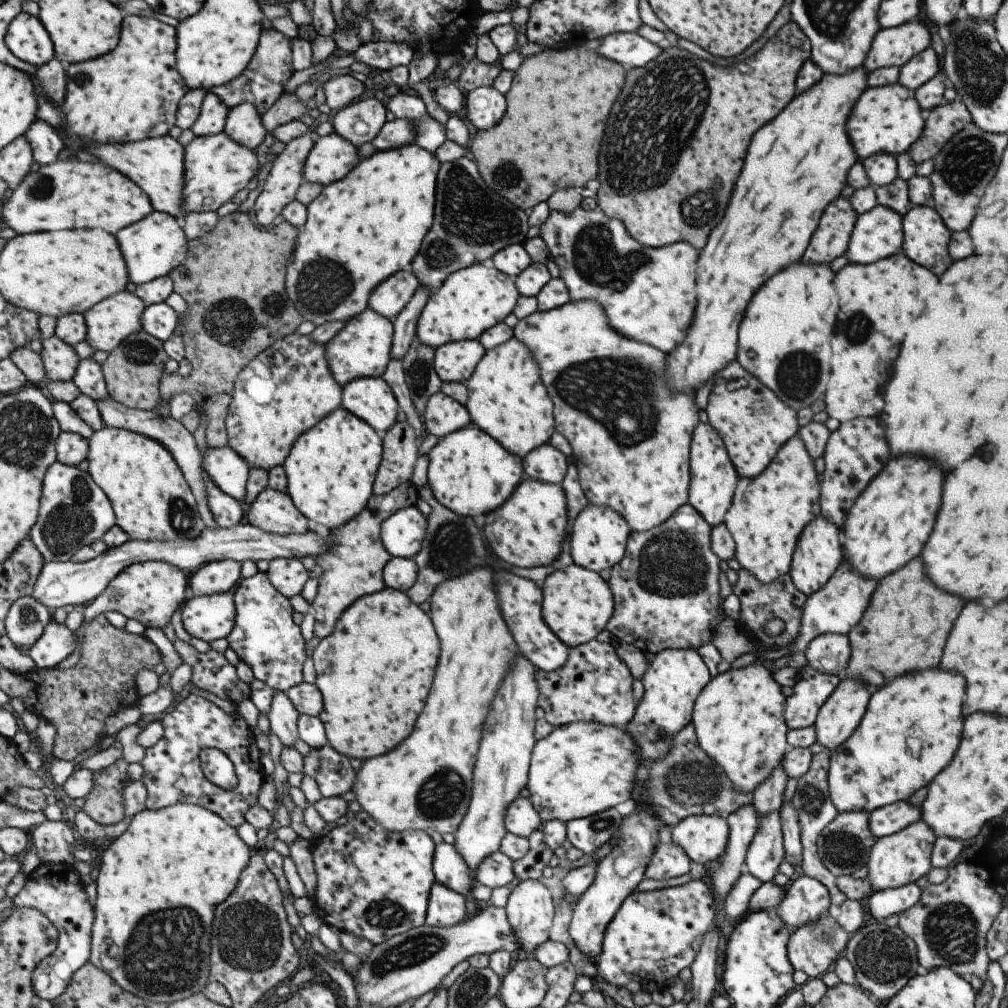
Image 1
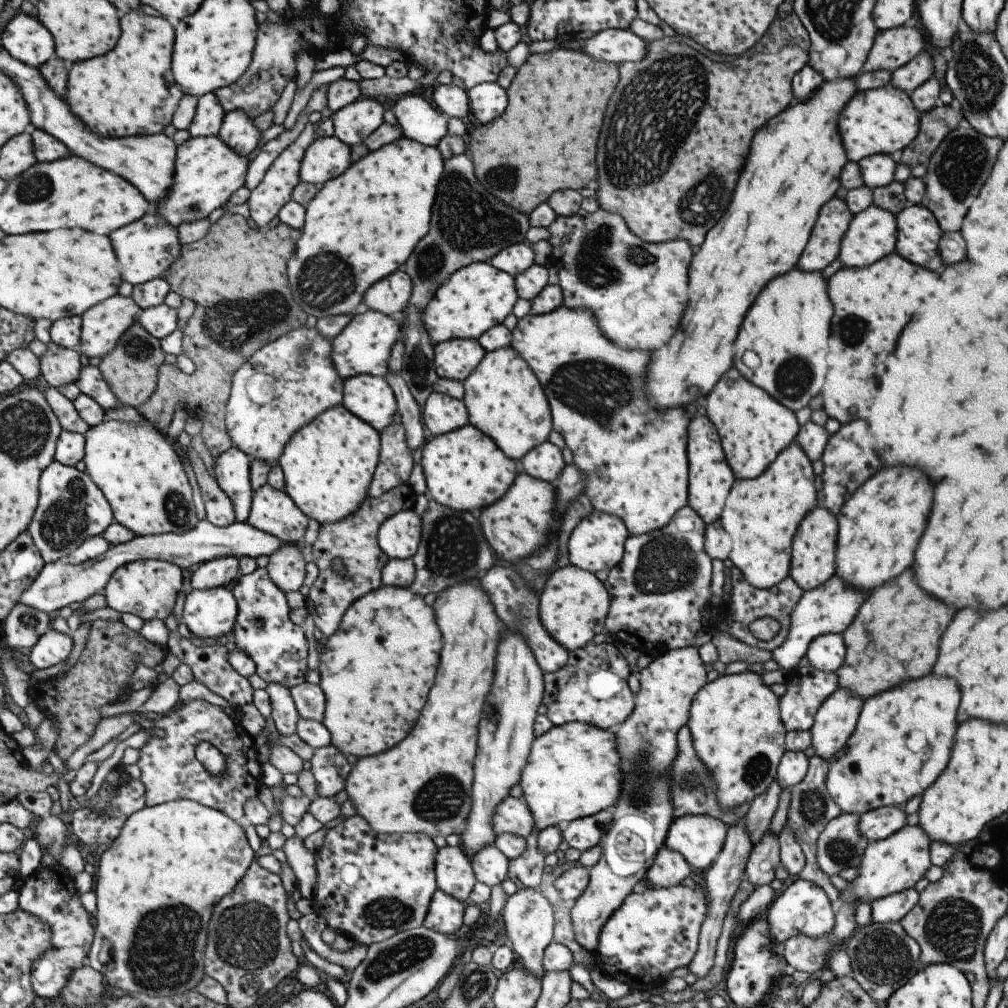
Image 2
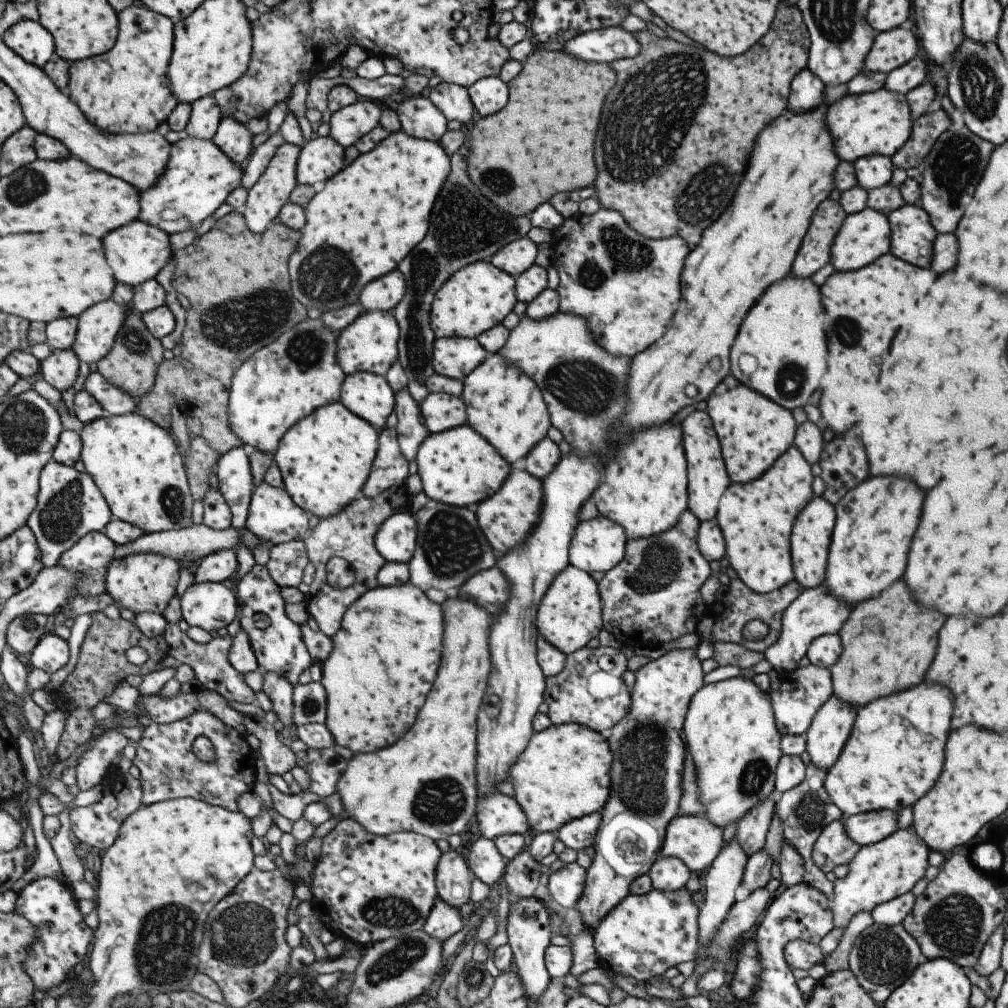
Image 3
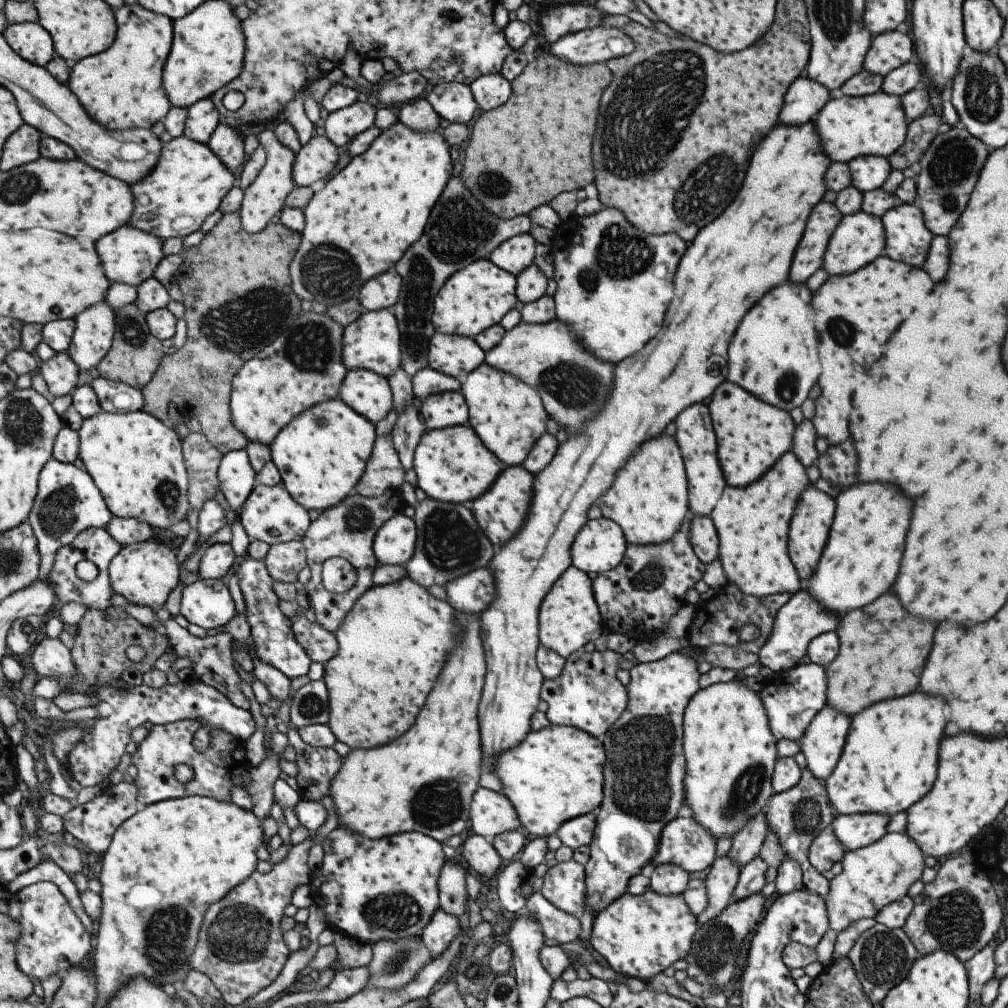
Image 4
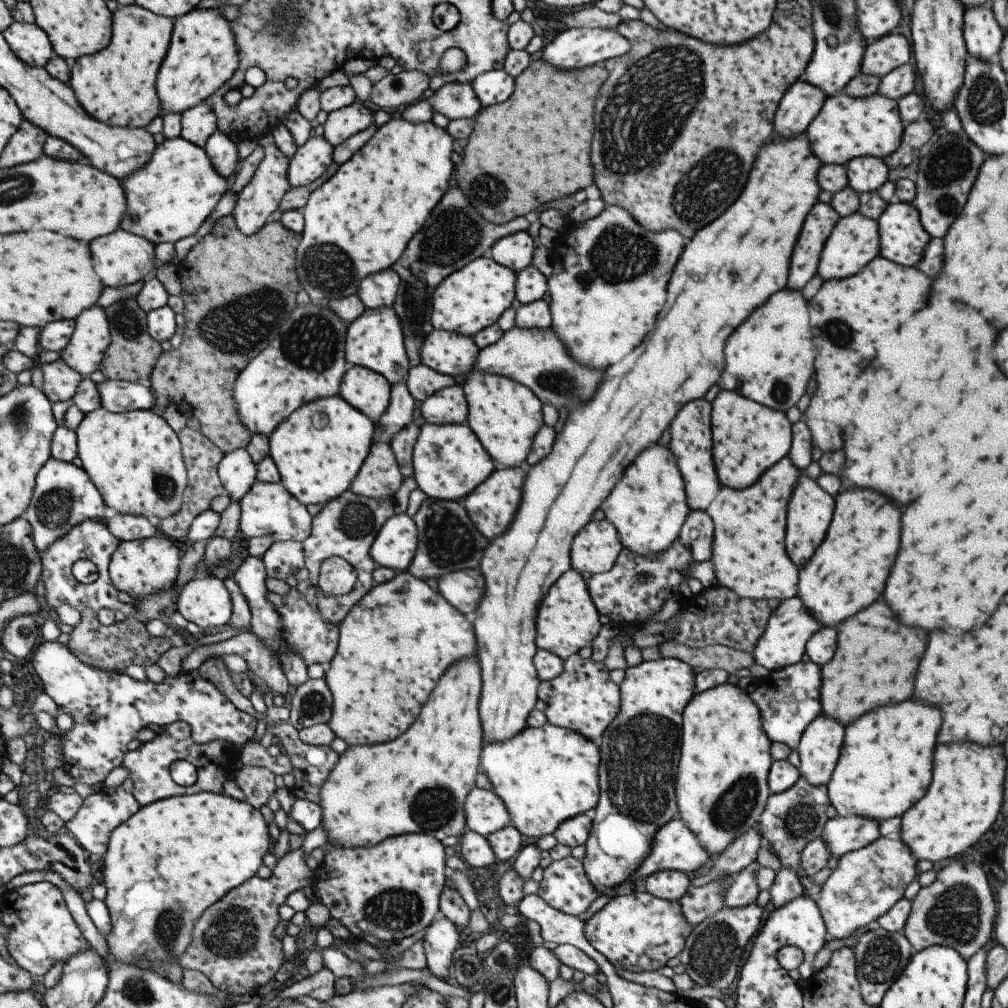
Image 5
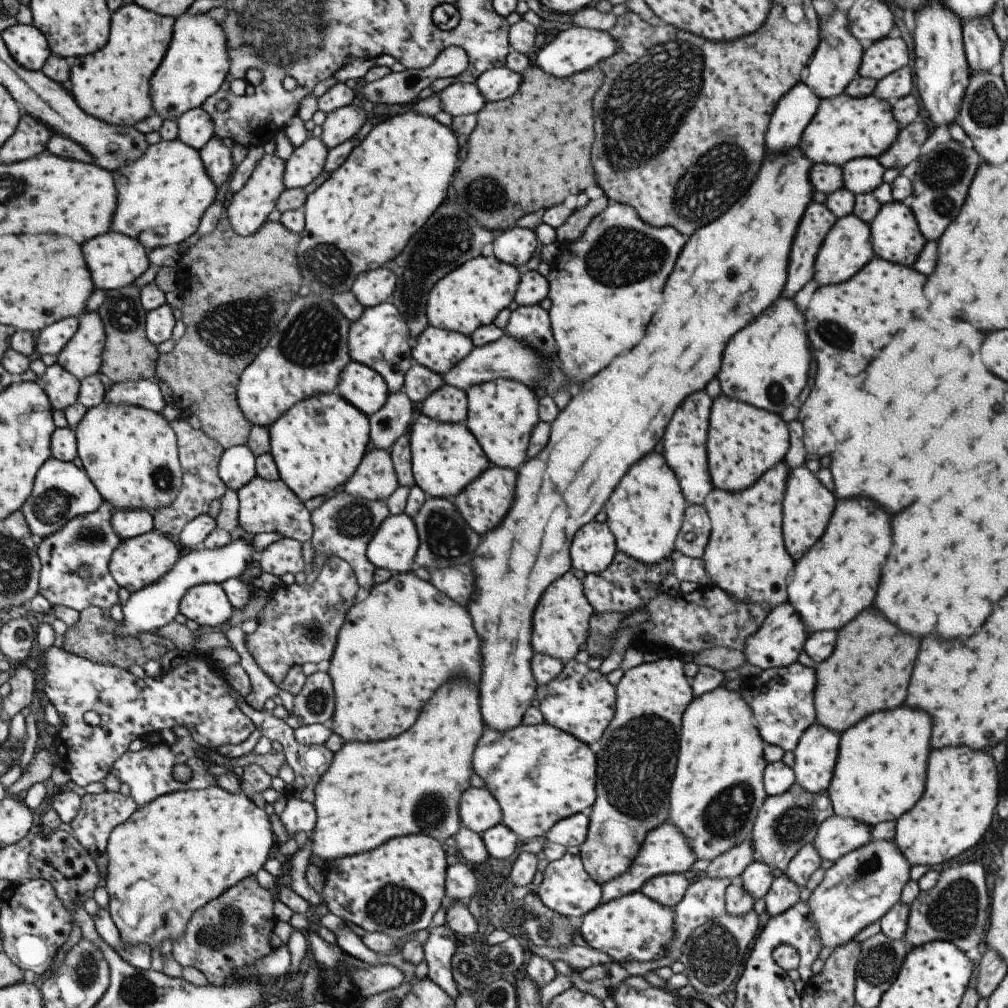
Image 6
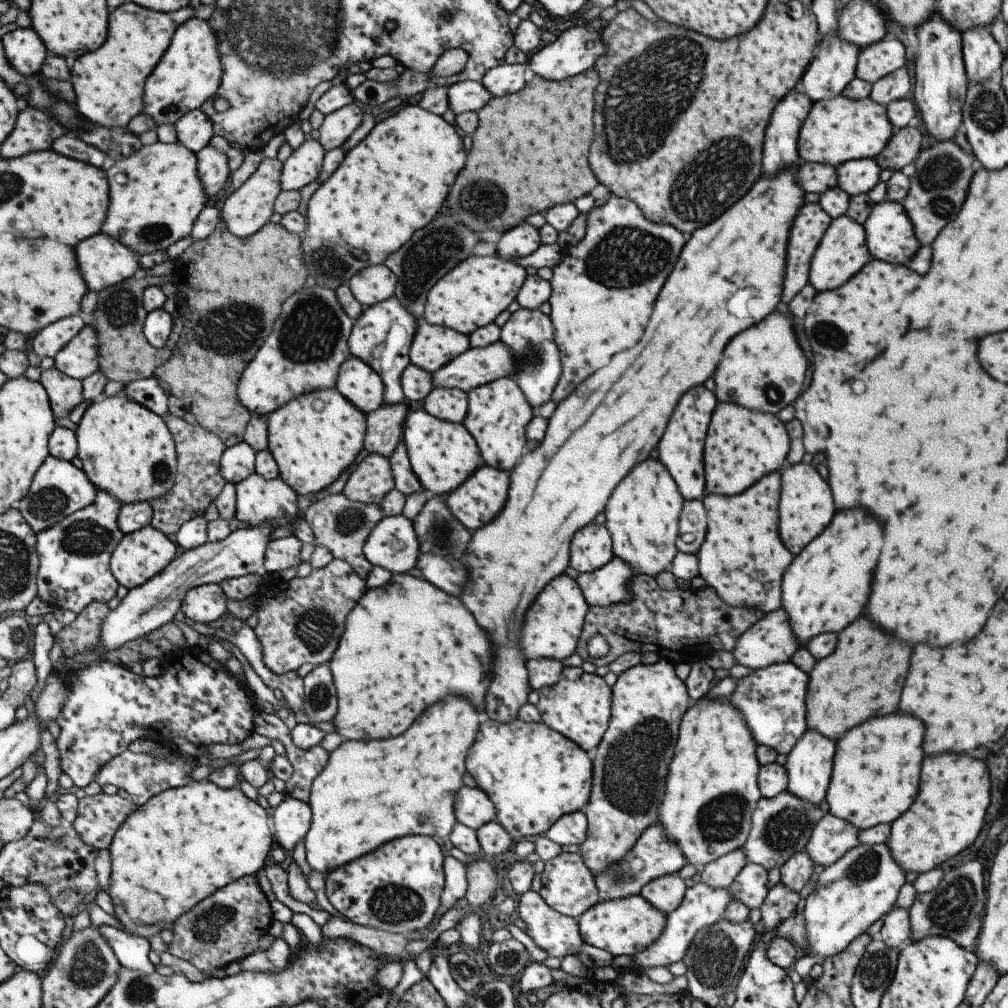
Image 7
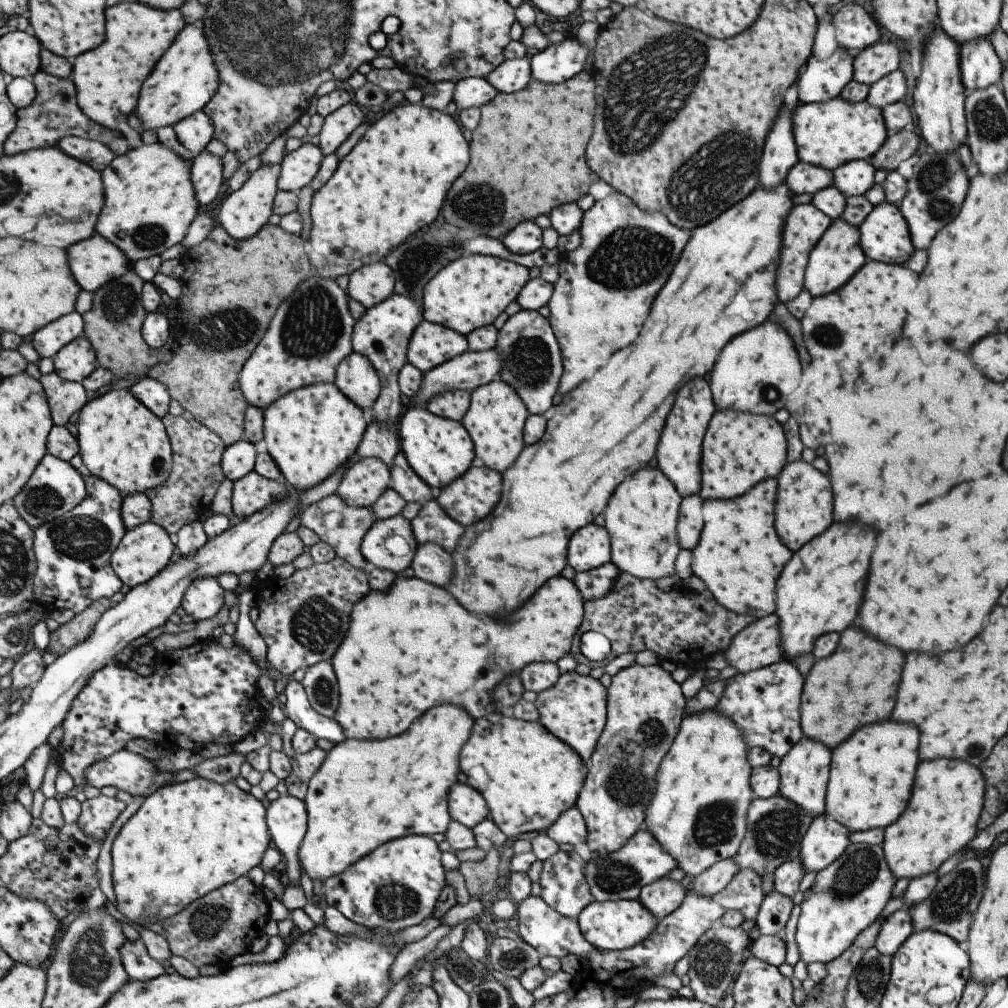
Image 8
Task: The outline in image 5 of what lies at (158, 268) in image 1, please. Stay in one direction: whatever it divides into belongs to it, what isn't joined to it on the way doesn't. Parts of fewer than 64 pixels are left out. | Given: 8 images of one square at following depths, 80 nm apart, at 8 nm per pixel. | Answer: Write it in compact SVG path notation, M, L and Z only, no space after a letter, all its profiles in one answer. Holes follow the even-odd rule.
M119 228L109 236L103 236L91 244L91 254L95 256L95 268L107 287L119 288L145 280L154 275L157 268L155 244L147 237L139 236L127 229Z

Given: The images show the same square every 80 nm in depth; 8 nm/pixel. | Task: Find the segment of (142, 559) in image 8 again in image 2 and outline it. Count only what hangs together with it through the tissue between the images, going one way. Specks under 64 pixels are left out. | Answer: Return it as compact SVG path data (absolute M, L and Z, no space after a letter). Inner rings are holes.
M147 559L135 561L115 571L113 577L103 591L109 607L121 612L130 612L139 616L143 621L157 618L163 620L169 616L173 602L184 584L183 576L178 565L169 561Z

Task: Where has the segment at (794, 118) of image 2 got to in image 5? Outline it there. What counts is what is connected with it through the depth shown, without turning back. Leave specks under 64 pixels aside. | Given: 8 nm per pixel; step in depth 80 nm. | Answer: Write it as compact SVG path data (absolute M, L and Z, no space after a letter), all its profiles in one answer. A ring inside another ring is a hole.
M803 132L787 140L775 138L759 148L739 198L719 218L695 232L683 248L667 284L667 300L655 318L657 326L643 338L643 344L629 352L629 356L605 370L603 382L591 402L567 416L547 458L529 468L523 484L523 500L509 530L485 549L480 560L485 596L473 620L481 668L478 717L483 744L502 743L527 727L526 716L537 702L536 692L541 681L532 662L534 651L538 649L535 617L549 587L570 569L569 546L573 536L587 524L593 510L611 492L631 458L647 444L659 440L661 432L683 404L701 398L719 380L723 370L723 344L733 328L739 326L751 310L763 304L763 300L785 286L793 244L821 191L816 176L823 162L809 150L810 142L805 136Z

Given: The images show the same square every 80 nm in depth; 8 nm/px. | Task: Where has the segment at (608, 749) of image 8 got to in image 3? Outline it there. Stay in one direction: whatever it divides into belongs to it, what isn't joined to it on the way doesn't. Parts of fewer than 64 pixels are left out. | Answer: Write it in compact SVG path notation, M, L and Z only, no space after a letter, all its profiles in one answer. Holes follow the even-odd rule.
M692 648L665 651L661 656L651 659L651 662L640 667L634 675L635 682L629 694L631 705L625 716L605 734L605 742L611 752L611 768L609 768L611 785L607 802L599 811L601 820L592 845L595 854L589 868L585 870L583 892L574 906L581 916L581 923L591 928L613 906L630 894L628 888L633 880L649 871L660 855L667 824L678 816L681 798L679 782L685 760L685 748L681 739L683 720L691 698L703 686L704 676L700 661Z

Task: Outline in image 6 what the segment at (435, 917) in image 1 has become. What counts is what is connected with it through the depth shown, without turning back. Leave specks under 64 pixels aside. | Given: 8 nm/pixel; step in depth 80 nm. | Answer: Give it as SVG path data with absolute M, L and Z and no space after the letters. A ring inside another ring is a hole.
M446 923L427 928L427 931L427 939L422 944L424 961L428 968L426 976L443 990L447 996L454 999L459 994L450 967L451 957L458 949L455 933Z

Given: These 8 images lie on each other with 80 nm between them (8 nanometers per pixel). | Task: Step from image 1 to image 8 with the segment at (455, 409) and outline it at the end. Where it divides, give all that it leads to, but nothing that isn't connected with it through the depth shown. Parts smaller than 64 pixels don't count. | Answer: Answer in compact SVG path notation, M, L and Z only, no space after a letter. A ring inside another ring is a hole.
M447 389L445 392L431 396L423 407L435 416L460 422L461 417L467 412L469 399L470 392Z

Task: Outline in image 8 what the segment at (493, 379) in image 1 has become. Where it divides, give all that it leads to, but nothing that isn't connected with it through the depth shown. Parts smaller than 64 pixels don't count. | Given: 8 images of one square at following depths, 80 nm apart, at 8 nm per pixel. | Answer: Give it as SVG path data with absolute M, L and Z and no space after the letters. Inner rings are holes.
M496 379L470 392L467 412L461 417L460 423L473 443L475 456L480 458L487 468L501 474L515 462L517 454L524 447L522 428L529 415L530 412L520 401L515 389L501 379Z

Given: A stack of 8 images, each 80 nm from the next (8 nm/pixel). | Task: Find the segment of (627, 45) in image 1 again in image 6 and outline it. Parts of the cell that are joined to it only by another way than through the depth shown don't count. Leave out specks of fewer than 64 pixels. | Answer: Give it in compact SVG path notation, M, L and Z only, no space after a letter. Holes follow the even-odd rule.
M571 25L570 28L549 37L547 42L534 54L531 64L541 68L541 71L547 72L551 76L563 78L569 74L575 74L579 70L591 68L600 60L609 58L618 48L617 41L607 31Z

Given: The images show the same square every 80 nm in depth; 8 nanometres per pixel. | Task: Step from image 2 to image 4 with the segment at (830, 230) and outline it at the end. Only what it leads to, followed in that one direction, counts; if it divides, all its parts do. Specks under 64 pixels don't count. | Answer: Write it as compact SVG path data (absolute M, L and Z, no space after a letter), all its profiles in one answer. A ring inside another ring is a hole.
M819 201L819 204L815 204L793 254L789 270L791 282L805 282L817 268L822 268L825 247L841 217L842 214L833 203Z

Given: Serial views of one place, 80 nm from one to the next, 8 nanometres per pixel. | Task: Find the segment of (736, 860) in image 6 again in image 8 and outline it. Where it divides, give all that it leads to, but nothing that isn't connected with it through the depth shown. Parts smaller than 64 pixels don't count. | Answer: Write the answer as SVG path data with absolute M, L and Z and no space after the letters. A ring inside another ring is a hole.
M727 857L708 866L694 877L691 890L703 896L715 894L729 884L729 881L738 870L738 864L732 857Z

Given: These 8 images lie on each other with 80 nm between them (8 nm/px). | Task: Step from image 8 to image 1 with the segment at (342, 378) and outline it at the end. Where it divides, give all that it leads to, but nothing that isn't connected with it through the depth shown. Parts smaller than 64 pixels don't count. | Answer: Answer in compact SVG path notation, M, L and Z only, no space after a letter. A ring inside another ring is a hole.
M361 377L344 384L340 407L366 422L380 437L395 422L398 404L381 377Z

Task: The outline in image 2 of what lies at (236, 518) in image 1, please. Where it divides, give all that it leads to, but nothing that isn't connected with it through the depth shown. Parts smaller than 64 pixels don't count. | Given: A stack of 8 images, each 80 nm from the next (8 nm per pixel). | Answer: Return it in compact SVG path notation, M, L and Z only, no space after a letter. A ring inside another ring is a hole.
M191 446L186 450L186 459L195 475L204 504L205 519L216 527L226 527L234 520L234 508L230 498L219 488L216 480L207 472Z

